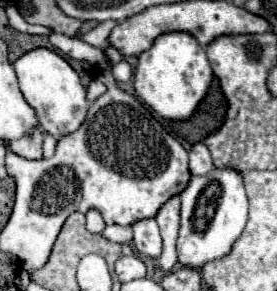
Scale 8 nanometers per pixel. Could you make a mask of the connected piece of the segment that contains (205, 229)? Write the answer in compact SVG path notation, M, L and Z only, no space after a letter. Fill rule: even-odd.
M213 168L205 176L191 176L187 188L181 192L181 230L177 240L177 256L179 262L187 268L201 268L205 262L223 258L231 252L233 242L241 236L247 224L247 194L243 186L243 176L235 168Z

